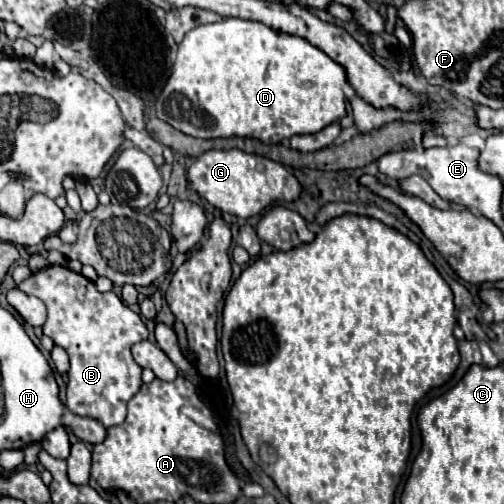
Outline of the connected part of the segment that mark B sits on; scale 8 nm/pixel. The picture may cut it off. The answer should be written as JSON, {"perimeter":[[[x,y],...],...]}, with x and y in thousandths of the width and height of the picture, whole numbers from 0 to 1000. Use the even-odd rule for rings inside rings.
{"perimeter":[[[95,528],[40,560],[36,571],[91,603],[95,635],[87,663],[99,667],[107,683],[131,690],[139,706],[131,806],[147,821],[198,833],[206,845],[242,841],[254,794],[282,766],[282,730],[266,718],[258,698],[270,679],[294,671],[294,651],[282,631],[226,579],[194,579],[187,560],[127,528]]]}

